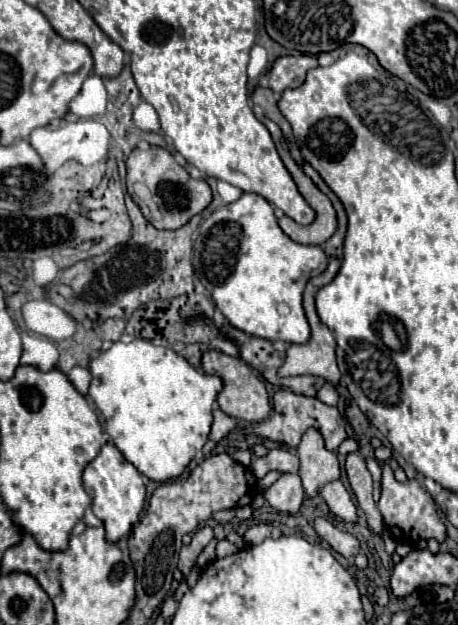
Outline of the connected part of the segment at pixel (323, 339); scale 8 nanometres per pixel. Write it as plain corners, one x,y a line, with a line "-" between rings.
330,256
330,262
326,266
326,270
318,276
314,276
306,290
304,290
304,310
306,310
306,318
310,322
310,330
312,330
312,336
308,342
304,344
290,344
288,346
288,352
286,352
286,362
282,366
282,370
278,374
282,376
300,376
300,374
314,374
314,376
322,376
324,380
330,380
334,384
338,384
340,380
340,372
338,372
338,366
336,366
336,354
334,354
334,348
336,348
336,340
334,340
334,334
330,332
328,326
324,326
316,314
316,306
314,306
314,298
316,298
316,292
326,286
328,282
332,282
332,278
336,276
340,268
340,258
338,256

